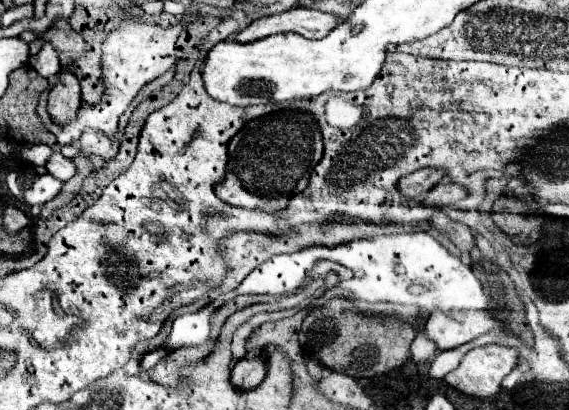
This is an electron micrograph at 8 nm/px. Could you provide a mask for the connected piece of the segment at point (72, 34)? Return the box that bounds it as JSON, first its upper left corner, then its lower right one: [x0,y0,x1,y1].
[46,21,86,69]

